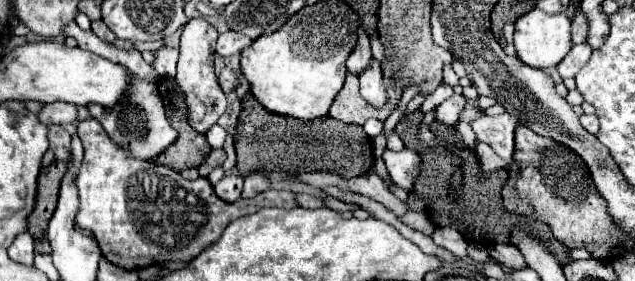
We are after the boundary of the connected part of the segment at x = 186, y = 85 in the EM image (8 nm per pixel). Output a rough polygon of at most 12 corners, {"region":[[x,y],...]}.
{"region":[[190,19],[176,83],[203,135],[227,108],[214,75],[218,31]]}

